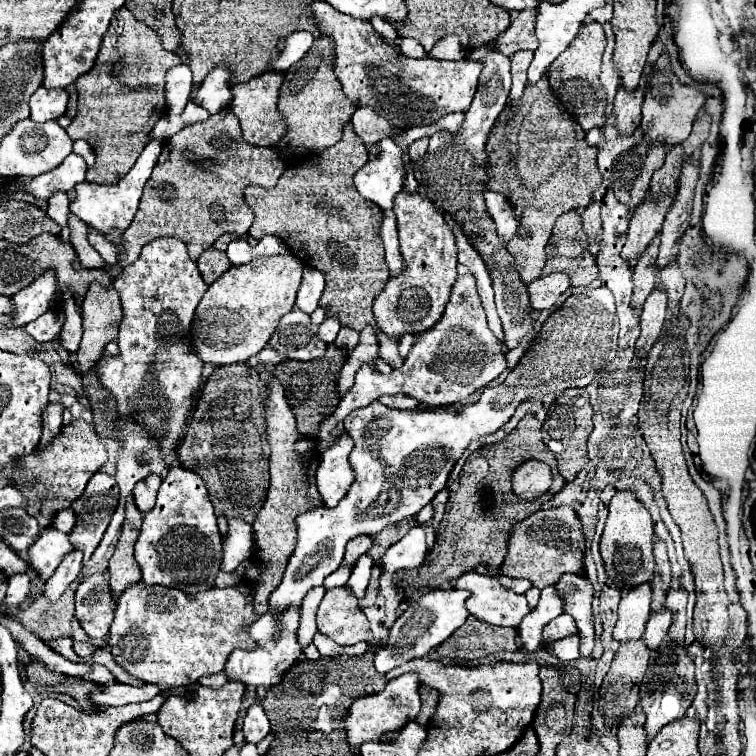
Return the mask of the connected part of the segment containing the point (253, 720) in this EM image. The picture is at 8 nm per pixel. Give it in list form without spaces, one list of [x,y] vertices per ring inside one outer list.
[[[257,687],[258,698],[254,700],[254,704],[248,708],[248,714],[244,718],[244,742],[252,742],[252,744],[258,744],[268,732],[270,732],[270,724],[268,724],[268,718],[266,718],[266,712],[262,708],[262,700],[266,696],[269,688]]]

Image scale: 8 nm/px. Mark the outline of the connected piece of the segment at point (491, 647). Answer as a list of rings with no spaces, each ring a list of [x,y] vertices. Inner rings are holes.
[[[470,616],[452,638],[444,640],[436,652],[446,664],[468,664],[474,660],[482,660],[494,652],[516,652],[518,646],[514,642],[516,628],[500,628],[478,618]]]

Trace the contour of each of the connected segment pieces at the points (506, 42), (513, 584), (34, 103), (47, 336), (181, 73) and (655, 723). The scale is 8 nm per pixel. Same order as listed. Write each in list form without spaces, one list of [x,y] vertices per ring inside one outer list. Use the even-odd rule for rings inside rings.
[[[524,10],[522,14],[526,16],[518,16],[496,42],[496,49],[507,57],[512,57],[518,50],[536,50],[538,46],[534,36],[536,10]]]
[[[498,576],[498,580],[512,592],[516,590],[528,590],[532,584],[528,580],[516,580],[516,578],[508,578],[508,576]]]
[[[40,86],[30,96],[30,110],[32,110],[30,118],[34,122],[56,120],[66,112],[66,104],[68,104],[66,90],[46,90]]]
[[[58,310],[58,312],[46,312],[42,314],[40,318],[32,320],[30,324],[24,326],[24,330],[36,340],[36,342],[50,342],[54,338],[58,338],[60,334],[60,328],[64,324],[64,312]]]
[[[186,64],[172,66],[166,72],[166,106],[168,114],[182,114],[192,94],[192,72]]]
[[[666,638],[660,644],[660,650],[656,650],[656,654],[650,656],[646,676],[640,684],[638,698],[640,698],[642,710],[646,714],[646,724],[644,724],[646,738],[652,740],[662,730],[662,726],[682,718],[686,708],[690,706],[694,694],[696,694],[694,662],[688,658],[688,652],[684,650],[684,644],[678,644],[678,642],[672,642],[670,638]]]

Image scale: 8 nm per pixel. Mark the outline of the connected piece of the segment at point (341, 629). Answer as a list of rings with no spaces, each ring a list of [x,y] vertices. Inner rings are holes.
[[[348,586],[326,590],[316,612],[316,624],[322,634],[340,646],[368,642],[370,636],[370,624]]]

